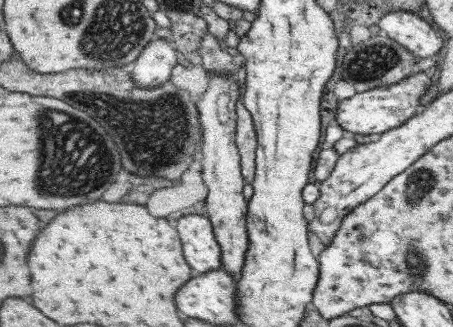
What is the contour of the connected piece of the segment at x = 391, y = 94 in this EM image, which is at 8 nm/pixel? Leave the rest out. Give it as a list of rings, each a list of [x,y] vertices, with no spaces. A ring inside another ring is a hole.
[[[433,68],[426,72],[416,70],[414,74],[405,76],[398,83],[371,88],[365,92],[355,92],[350,98],[338,102],[335,121],[343,129],[345,135],[381,135],[387,130],[397,128],[401,123],[415,116],[415,110],[419,106],[419,98],[428,91],[429,84],[433,80],[432,72]]]

